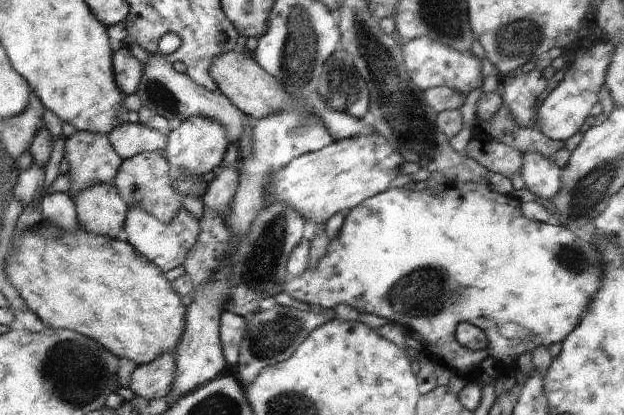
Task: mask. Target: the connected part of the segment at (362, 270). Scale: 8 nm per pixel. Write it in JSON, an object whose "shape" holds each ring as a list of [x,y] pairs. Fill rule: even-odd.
{"shape":[[[459,182],[449,184],[444,191],[436,194],[428,189],[411,191],[402,187],[388,188],[374,197],[365,199],[360,205],[353,207],[348,212],[348,217],[344,220],[338,235],[336,235],[336,239],[332,239],[328,244],[326,255],[314,267],[308,267],[298,277],[290,276],[288,281],[284,283],[284,292],[290,293],[290,296],[298,299],[298,301],[302,301],[304,304],[318,305],[319,307],[333,310],[337,305],[345,304],[350,305],[360,314],[372,313],[378,315],[378,317],[384,317],[388,321],[394,321],[403,329],[418,333],[420,341],[424,343],[423,350],[429,352],[434,359],[439,360],[456,372],[470,374],[473,369],[482,363],[482,359],[476,359],[474,353],[469,348],[462,346],[456,341],[455,333],[458,329],[456,327],[458,323],[468,321],[468,323],[480,327],[487,337],[488,357],[502,360],[503,363],[515,368],[515,362],[520,355],[532,353],[538,347],[549,347],[552,343],[558,343],[558,341],[562,341],[576,329],[580,317],[588,309],[588,303],[590,303],[592,295],[600,289],[604,273],[606,273],[606,259],[602,257],[600,249],[594,245],[593,240],[589,236],[575,234],[559,223],[538,223],[528,219],[521,212],[521,206],[518,202],[514,202],[504,195],[498,195],[496,191],[488,188],[488,185],[484,182]]]}

